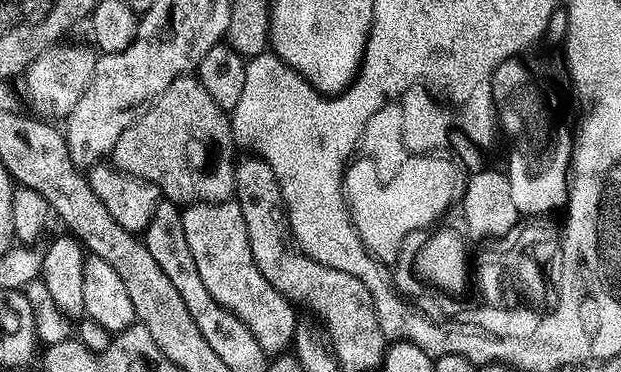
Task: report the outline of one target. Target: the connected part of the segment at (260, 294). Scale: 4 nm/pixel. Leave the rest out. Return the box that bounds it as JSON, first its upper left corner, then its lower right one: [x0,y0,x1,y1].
[181,199,298,355]

